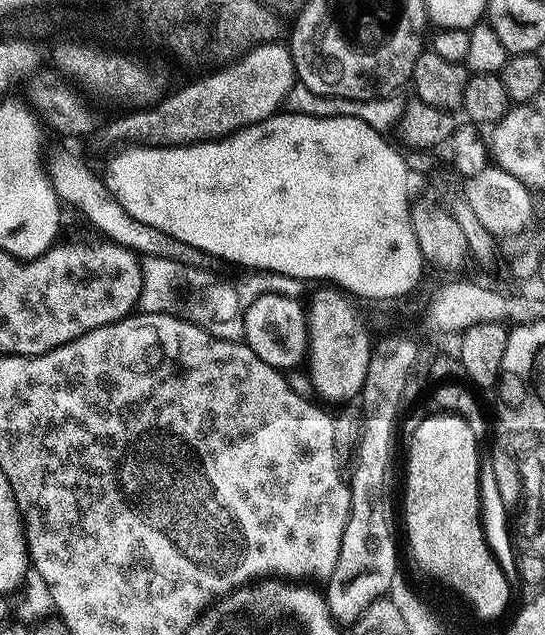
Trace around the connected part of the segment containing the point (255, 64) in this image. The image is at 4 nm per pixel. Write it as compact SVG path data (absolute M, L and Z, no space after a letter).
M278 41L257 44L243 55L234 62L217 68L216 72L202 77L170 95L165 94L156 103L146 108L134 109L120 114L122 116L112 120L105 127L102 133L103 139L108 143L126 141L125 144L128 145L180 147L188 146L191 143L214 141L250 124L260 123L262 120L268 119L269 116L279 110L288 90L293 88L296 78L291 55L287 46Z

